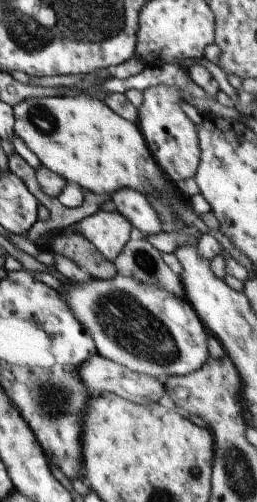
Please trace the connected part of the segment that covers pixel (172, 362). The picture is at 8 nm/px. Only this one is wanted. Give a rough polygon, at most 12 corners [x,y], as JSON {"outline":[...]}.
{"outline":[[125,275],[62,279],[97,353],[159,379],[199,371],[184,299]]}

